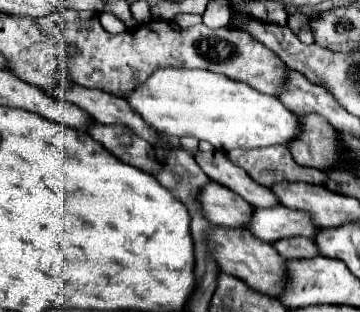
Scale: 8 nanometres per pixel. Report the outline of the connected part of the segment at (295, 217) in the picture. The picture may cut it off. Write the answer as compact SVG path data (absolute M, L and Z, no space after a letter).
M285 206L273 208L255 208L247 230L265 242L275 242L279 238L295 238L295 234L307 234L307 238L315 238L315 226L311 226L311 218L301 210L287 210Z

